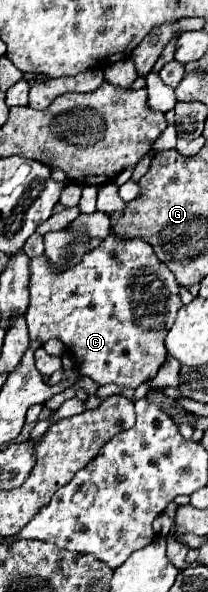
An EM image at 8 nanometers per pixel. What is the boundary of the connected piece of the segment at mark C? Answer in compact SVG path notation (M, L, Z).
M110 234L74 268L54 272L48 260L40 256L30 260L30 270L30 306L26 310L30 340L40 340L42 344L50 338L62 340L74 356L76 370L92 378L98 386L114 382L120 386L138 388L142 382L156 376L160 366L166 362L168 350L164 346L164 338L182 308L182 300L174 274L164 262L158 260L148 242Z

